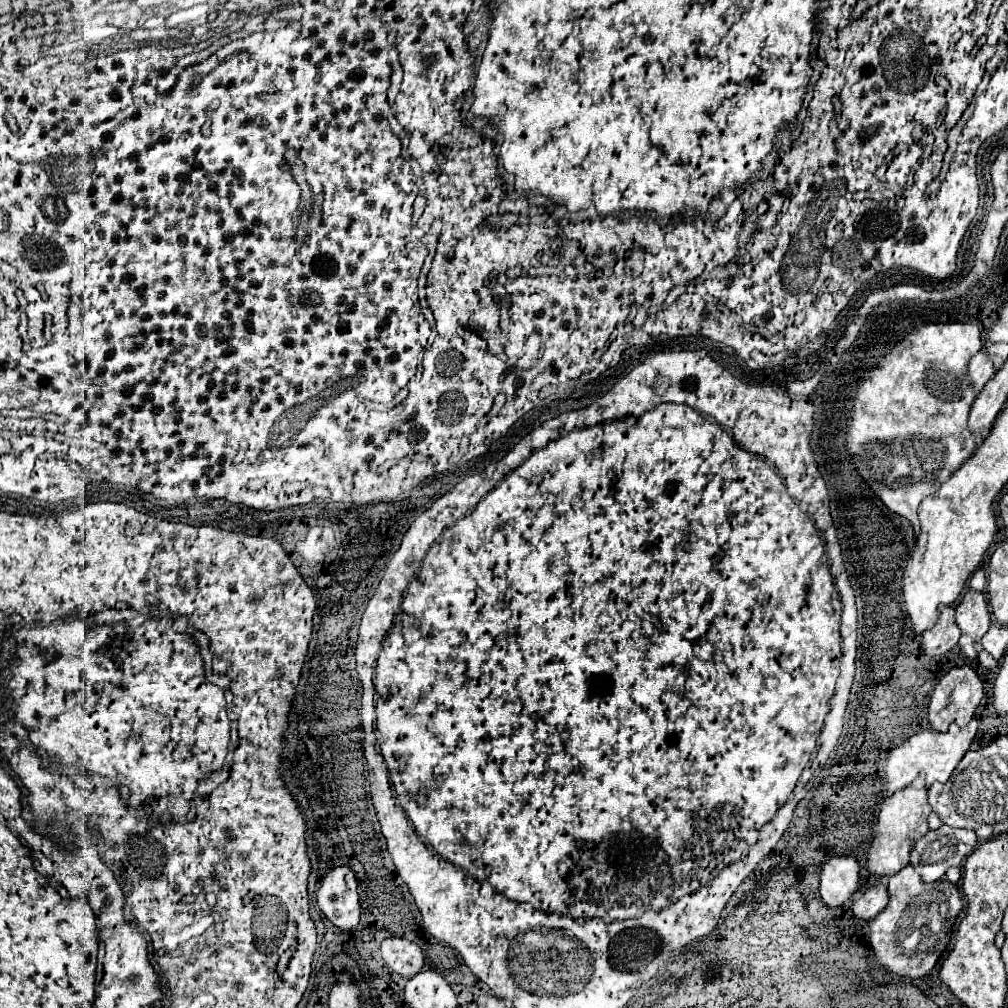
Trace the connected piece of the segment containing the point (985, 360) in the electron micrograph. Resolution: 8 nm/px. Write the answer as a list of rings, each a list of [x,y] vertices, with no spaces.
[[[976,353],[972,359],[970,359],[970,365],[968,365],[968,377],[970,377],[970,381],[972,381],[972,389],[974,389],[974,393],[978,395],[982,389],[984,389],[984,385],[988,383],[988,379],[994,375],[994,363],[992,363],[992,359],[986,355],[986,353]]]

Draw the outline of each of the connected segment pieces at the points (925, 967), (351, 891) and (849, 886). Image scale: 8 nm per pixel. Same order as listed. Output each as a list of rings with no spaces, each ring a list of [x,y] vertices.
[[[912,865],[888,879],[888,891],[890,903],[876,919],[870,921],[866,941],[876,953],[882,973],[908,979],[924,977],[930,973],[948,945],[952,925],[962,909],[960,891],[946,879],[924,883]]]
[[[348,867],[332,869],[320,883],[318,907],[341,931],[349,932],[360,922],[358,881]]]
[[[832,857],[820,873],[820,897],[828,907],[842,907],[860,891],[860,865],[854,857]]]

